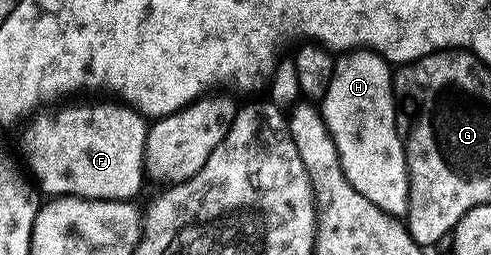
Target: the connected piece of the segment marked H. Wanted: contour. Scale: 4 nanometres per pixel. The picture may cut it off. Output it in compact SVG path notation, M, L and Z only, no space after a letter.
M355 48L339 53L332 72L332 84L328 84L328 92L321 100L320 109L322 119L336 144L344 176L352 184L352 188L356 188L360 196L372 200L372 204L379 206L386 214L405 215L410 196L410 176L406 169L404 138L400 130L398 134L400 114L396 109L391 63L369 48Z

